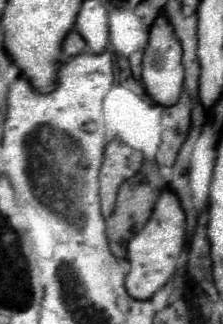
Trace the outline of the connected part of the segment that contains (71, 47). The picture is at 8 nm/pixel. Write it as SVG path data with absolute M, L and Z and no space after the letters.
M72 29L68 33L68 37L64 39L64 45L62 45L62 51L66 57L74 57L78 53L82 53L86 49L86 41L82 41L82 37Z

